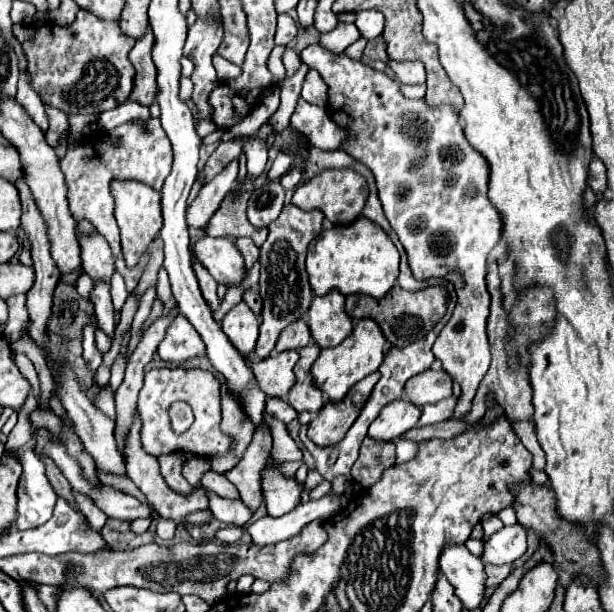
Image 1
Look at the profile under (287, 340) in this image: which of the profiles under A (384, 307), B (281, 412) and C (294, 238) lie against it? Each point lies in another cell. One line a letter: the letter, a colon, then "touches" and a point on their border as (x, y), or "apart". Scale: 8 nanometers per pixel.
A: apart
B: apart
C: touches (284, 329)

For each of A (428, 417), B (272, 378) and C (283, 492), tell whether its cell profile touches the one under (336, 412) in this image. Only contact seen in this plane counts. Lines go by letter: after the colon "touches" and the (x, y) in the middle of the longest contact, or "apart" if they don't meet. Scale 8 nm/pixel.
A: apart
B: apart
C: apart

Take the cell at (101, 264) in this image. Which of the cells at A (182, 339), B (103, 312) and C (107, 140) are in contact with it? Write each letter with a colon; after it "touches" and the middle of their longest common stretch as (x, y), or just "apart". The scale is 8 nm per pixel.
A: apart
B: touches (101, 279)
C: touches (107, 243)

